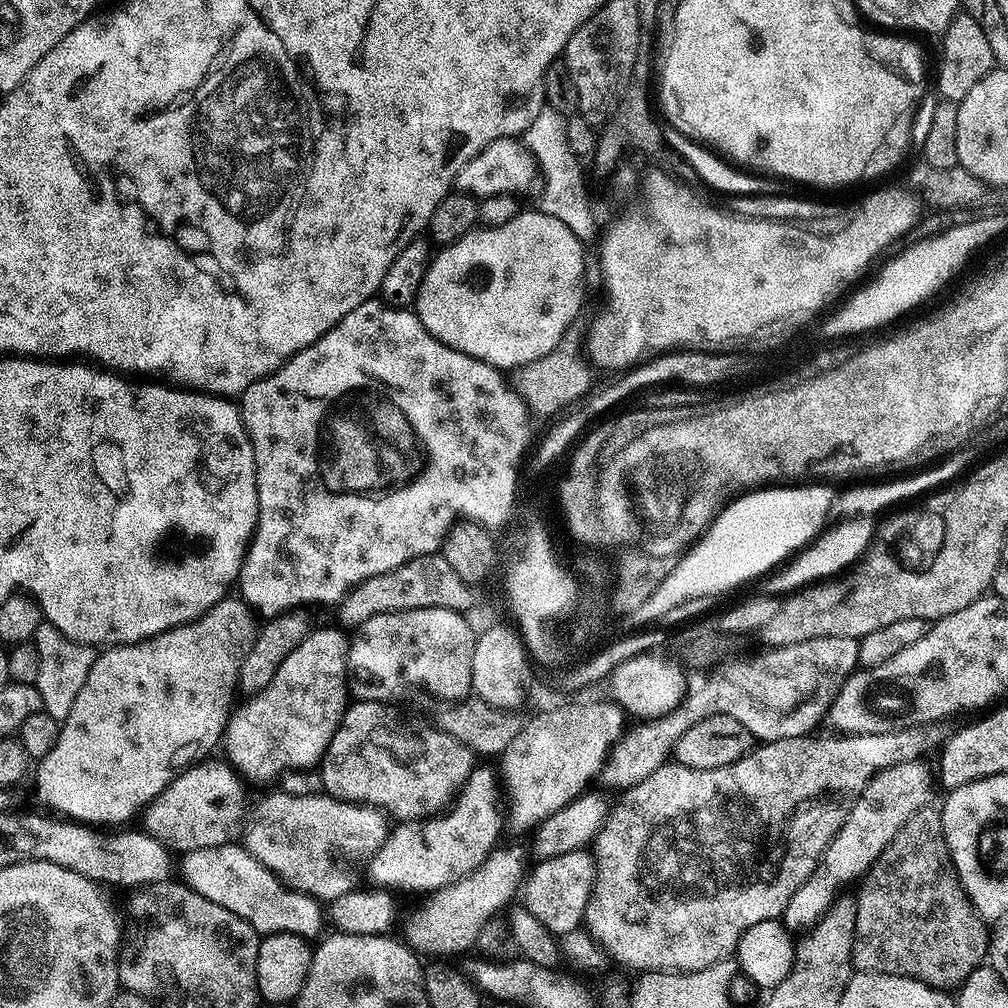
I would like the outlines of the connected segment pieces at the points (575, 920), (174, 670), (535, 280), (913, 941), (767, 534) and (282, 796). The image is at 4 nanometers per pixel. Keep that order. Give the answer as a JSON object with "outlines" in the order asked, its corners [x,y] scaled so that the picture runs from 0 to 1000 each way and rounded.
{"outlines":[[[[574,841],[562,847],[554,847],[550,851],[542,851],[535,854],[531,859],[533,861],[529,865],[527,862],[523,866],[522,876],[518,881],[518,889],[520,885],[519,896],[526,903],[526,907],[530,907],[530,911],[534,911],[534,915],[538,915],[538,919],[542,919],[549,927],[567,925],[576,920],[579,917],[581,899],[587,890],[587,880],[591,874],[591,855],[588,846],[579,841]]],[[[223,593],[217,595],[216,598],[211,601],[204,609],[200,609],[196,614],[190,615],[187,619],[182,619],[181,621],[177,621],[176,623],[169,624],[168,627],[162,627],[161,629],[157,629],[156,631],[151,631],[147,635],[138,635],[137,637],[133,637],[132,639],[116,639],[114,641],[107,641],[102,644],[96,650],[95,656],[93,657],[93,661],[89,665],[89,669],[85,673],[85,677],[81,681],[81,685],[77,687],[77,692],[73,692],[73,700],[69,700],[69,708],[67,711],[62,715],[62,721],[60,723],[60,727],[58,728],[58,736],[54,740],[54,744],[50,744],[50,748],[46,748],[42,751],[41,754],[35,759],[34,762],[34,770],[36,766],[36,790],[41,794],[42,797],[45,798],[48,802],[53,802],[53,807],[59,808],[61,811],[66,812],[71,815],[78,815],[83,819],[123,819],[127,813],[130,812],[131,809],[138,807],[140,804],[147,801],[150,798],[151,793],[154,792],[157,788],[161,788],[161,784],[165,784],[165,780],[170,776],[175,770],[178,770],[180,766],[183,765],[184,762],[190,761],[191,758],[201,755],[203,751],[207,748],[205,746],[215,745],[216,739],[219,737],[220,731],[222,729],[222,722],[226,719],[226,711],[228,707],[231,705],[232,697],[230,698],[230,689],[235,689],[236,687],[236,676],[238,673],[238,666],[240,665],[240,653],[244,653],[244,649],[248,645],[248,641],[250,640],[250,634],[254,632],[254,628],[256,626],[256,615],[252,610],[249,603],[246,602],[245,599],[242,598],[241,595],[237,593]]],[[[517,208],[510,216],[506,216],[506,220],[502,220],[502,224],[490,224],[489,226],[473,224],[462,233],[454,235],[449,242],[439,243],[434,249],[437,251],[434,254],[432,251],[428,255],[423,272],[417,281],[417,287],[413,289],[411,299],[413,314],[419,319],[419,323],[423,323],[428,333],[435,335],[435,339],[458,351],[466,351],[466,355],[474,355],[491,365],[511,367],[517,361],[525,361],[546,351],[546,347],[553,345],[557,337],[564,332],[566,325],[563,324],[570,319],[571,313],[574,312],[575,305],[579,302],[579,246],[580,243],[567,231],[565,224],[554,220],[554,216],[546,216],[546,212],[535,208],[529,208],[529,210]]],[[[922,800],[903,808],[895,823],[875,843],[865,861],[855,870],[849,890],[849,918],[845,939],[845,959],[851,964],[891,966],[919,974],[924,980],[951,981],[967,960],[977,955],[982,944],[981,918],[968,906],[940,845],[935,812]]],[[[806,478],[801,482],[761,482],[753,486],[743,486],[731,491],[714,511],[706,517],[706,522],[698,530],[697,536],[681,550],[681,554],[667,568],[652,581],[647,591],[629,609],[630,615],[645,617],[662,612],[669,605],[685,594],[694,592],[710,593],[713,587],[722,587],[749,571],[757,572],[765,568],[771,562],[777,561],[787,550],[793,549],[799,542],[805,540],[822,519],[824,500],[831,491],[830,485],[825,485],[821,478]]],[[[277,784],[271,785],[271,790],[266,790],[254,803],[249,803],[248,813],[245,814],[244,820],[241,822],[242,833],[240,832],[240,840],[246,844],[249,849],[254,851],[260,859],[264,859],[264,863],[268,863],[275,869],[282,880],[291,881],[297,885],[302,886],[304,889],[312,889],[318,895],[328,895],[334,893],[339,887],[349,884],[351,880],[351,874],[349,874],[349,861],[344,857],[341,852],[345,853],[358,853],[358,855],[364,855],[368,853],[369,849],[375,844],[381,837],[381,832],[387,827],[387,813],[382,807],[378,806],[375,802],[368,802],[366,798],[348,798],[342,794],[333,794],[330,790],[324,788],[318,788],[316,790],[289,790],[283,786]]]]}

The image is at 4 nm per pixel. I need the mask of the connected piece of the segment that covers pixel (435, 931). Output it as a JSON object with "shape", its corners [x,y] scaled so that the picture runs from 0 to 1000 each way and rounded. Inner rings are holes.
{"shape":[[[514,838],[505,841],[493,839],[489,841],[478,855],[462,871],[450,875],[441,881],[428,886],[422,897],[417,897],[401,917],[399,932],[414,946],[437,947],[460,944],[471,938],[476,924],[484,913],[493,908],[495,901],[503,902],[509,896],[508,888],[513,888],[522,869],[520,861],[520,845]]]}

